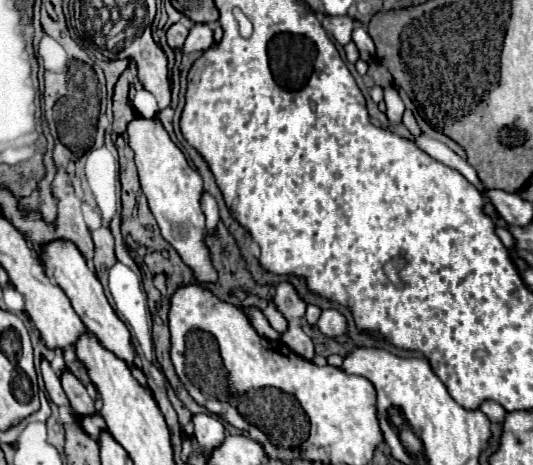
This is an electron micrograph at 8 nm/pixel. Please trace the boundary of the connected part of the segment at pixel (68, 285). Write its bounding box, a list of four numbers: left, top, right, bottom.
[40,240,134,368]

